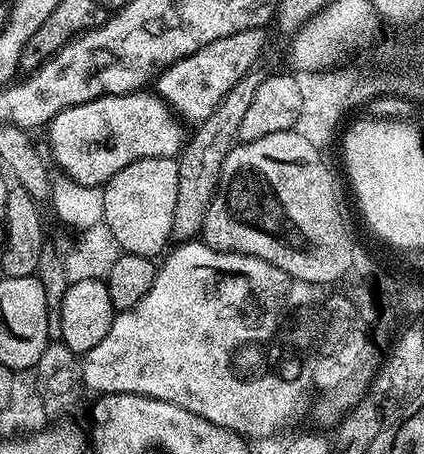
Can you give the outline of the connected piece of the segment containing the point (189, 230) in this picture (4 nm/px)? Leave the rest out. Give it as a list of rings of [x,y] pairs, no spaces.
[[[256,69],[250,71],[213,109],[213,113],[198,124],[195,136],[186,140],[185,146],[178,156],[179,181],[177,183],[177,209],[173,215],[172,236],[179,241],[191,241],[203,230],[205,213],[215,196],[215,190],[219,187],[221,169],[225,165],[225,157],[229,157],[231,150],[237,145],[239,130],[241,129],[241,117],[249,110],[253,102],[253,96],[257,94],[257,85],[265,78],[264,72]]]

